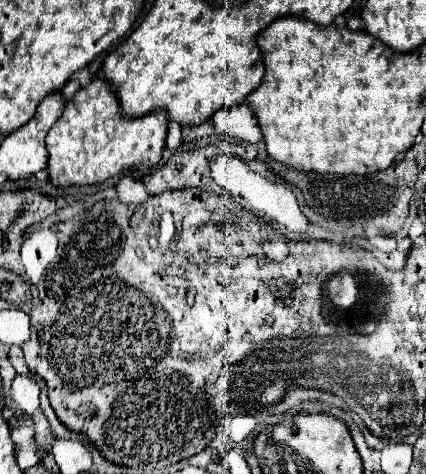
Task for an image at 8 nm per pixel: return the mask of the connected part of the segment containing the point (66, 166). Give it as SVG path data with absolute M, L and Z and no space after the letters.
M96 78L90 82L88 88L82 88L76 92L76 96L66 104L64 114L60 120L50 128L46 136L46 148L48 148L48 172L52 186L84 186L84 184L100 184L112 176L122 174L130 166L144 164L148 160L148 166L154 166L160 162L164 138L166 138L166 126L168 118L164 112L154 112L142 118L124 118L120 114L118 100L112 92L112 88Z

